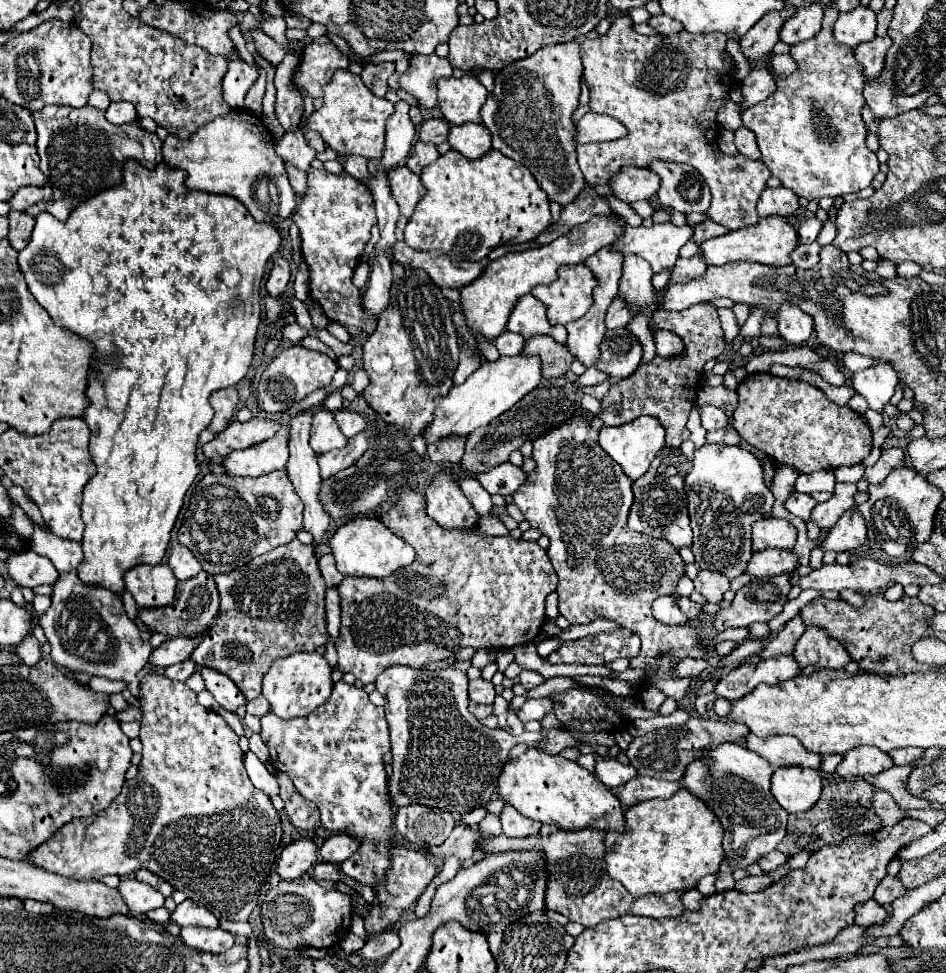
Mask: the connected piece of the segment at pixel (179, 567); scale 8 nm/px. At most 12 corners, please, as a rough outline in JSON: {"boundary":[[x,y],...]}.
{"boundary":[[183,545],[171,547],[167,563],[179,581],[203,569]]}

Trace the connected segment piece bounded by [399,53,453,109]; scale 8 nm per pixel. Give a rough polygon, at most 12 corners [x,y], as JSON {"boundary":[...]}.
{"boundary":[[415,55],[401,89],[437,105],[437,81],[453,73],[439,55]]}

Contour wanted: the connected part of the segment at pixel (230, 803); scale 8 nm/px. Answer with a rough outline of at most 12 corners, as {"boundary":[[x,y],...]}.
{"boundary":[[141,679],[143,761],[27,861],[249,921],[281,843],[239,737]]}

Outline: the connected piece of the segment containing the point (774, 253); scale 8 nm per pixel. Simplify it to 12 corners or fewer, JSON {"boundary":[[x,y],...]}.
{"boundary":[[763,217],[699,245],[707,265],[789,265],[797,231]]}

